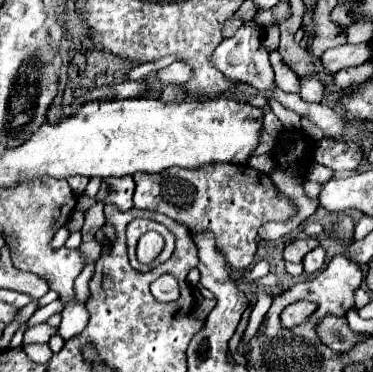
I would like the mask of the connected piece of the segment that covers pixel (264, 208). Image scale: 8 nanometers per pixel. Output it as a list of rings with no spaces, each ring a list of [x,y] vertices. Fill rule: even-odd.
[[[218,164],[216,168],[198,168],[198,170],[184,170],[184,168],[168,168],[158,174],[144,174],[138,172],[134,176],[136,192],[134,192],[134,206],[144,210],[162,212],[168,218],[176,220],[178,224],[184,224],[190,232],[202,234],[210,232],[216,238],[216,248],[224,256],[228,270],[242,272],[248,270],[254,262],[256,254],[256,232],[260,224],[266,220],[286,220],[294,214],[292,204],[278,192],[272,178],[268,174],[262,174],[254,168],[236,166],[236,164]]]

